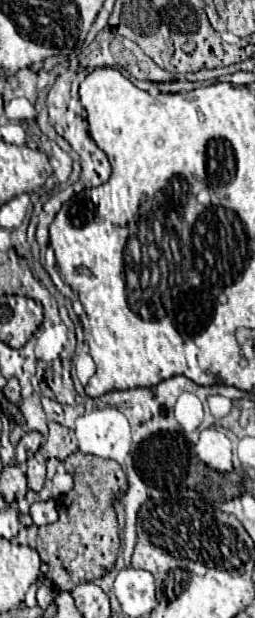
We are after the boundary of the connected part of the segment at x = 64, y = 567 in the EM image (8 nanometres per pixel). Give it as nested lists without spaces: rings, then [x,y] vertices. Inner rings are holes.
[[[73,453],[65,459],[65,469],[71,473],[75,485],[57,505],[59,521],[42,527],[32,524],[20,529],[17,535],[20,544],[37,549],[41,561],[49,567],[47,577],[53,581],[57,591],[71,591],[83,581],[103,577],[113,567],[119,551],[117,519],[113,511],[117,479],[109,469],[121,469],[121,465],[111,459]]]

